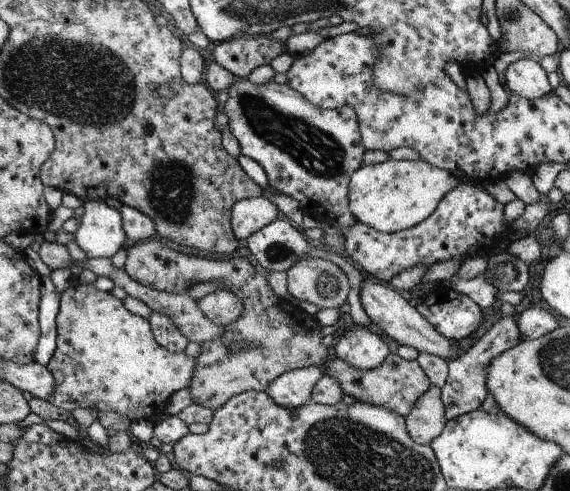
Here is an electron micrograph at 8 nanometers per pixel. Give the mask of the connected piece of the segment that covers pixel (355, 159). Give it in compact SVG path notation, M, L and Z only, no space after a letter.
M246 78L235 79L228 87L228 98L219 110L228 118L228 129L236 139L239 153L253 159L264 170L269 187L299 203L303 212L312 207L312 217L332 221L332 225L349 227L355 219L348 209L347 185L352 173L362 165L362 147L356 113L352 107L320 109L305 100L285 83L256 85Z

